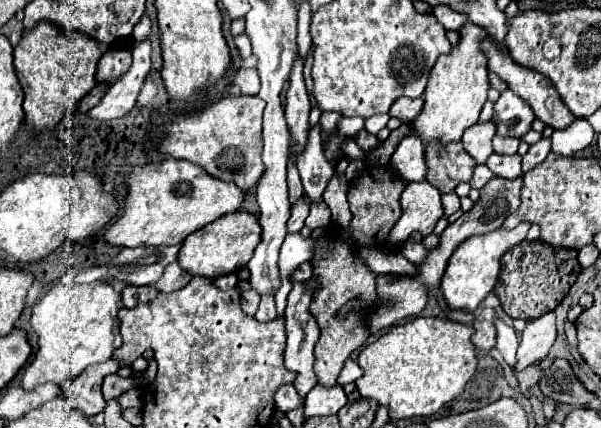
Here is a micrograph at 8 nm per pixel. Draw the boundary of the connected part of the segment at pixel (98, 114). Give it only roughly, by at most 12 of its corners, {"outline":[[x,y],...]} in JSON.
{"outline":[[149,40],[133,46],[133,64],[87,112],[111,122],[127,116],[151,68]]}

